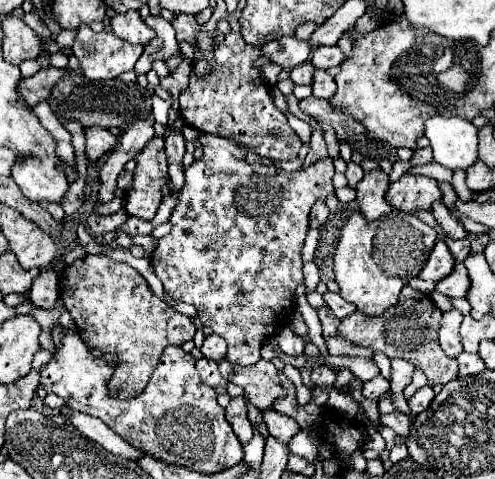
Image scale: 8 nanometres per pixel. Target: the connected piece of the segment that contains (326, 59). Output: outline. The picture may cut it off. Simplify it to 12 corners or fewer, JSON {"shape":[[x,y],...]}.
{"shape":[[318,46],[312,64],[328,70],[338,66],[344,56],[338,46]]}

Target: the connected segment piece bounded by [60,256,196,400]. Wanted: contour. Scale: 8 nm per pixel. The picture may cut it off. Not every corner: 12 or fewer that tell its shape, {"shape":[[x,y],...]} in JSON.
{"shape":[[84,256],[60,298],[88,348],[116,354],[110,396],[146,388],[196,332],[128,264]]}

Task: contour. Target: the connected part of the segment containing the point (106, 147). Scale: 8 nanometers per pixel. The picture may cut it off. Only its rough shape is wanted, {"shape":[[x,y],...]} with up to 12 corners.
{"shape":[[84,128],[86,156],[92,162],[118,142],[106,128]]}

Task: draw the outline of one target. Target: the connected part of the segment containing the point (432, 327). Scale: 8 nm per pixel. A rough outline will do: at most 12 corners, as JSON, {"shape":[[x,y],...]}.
{"shape":[[406,286],[372,318],[352,312],[338,334],[408,360],[430,386],[458,378],[438,344],[442,312]]}

